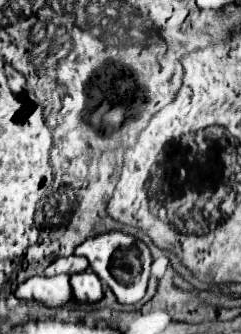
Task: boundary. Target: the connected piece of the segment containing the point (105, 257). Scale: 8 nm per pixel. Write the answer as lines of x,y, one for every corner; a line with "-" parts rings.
107,232
85,240
81,246
75,248
75,254
85,256
89,260
91,270
99,276
101,282
111,288
117,302
135,304
143,298
151,270
151,254
143,242
137,242
133,236
123,232

